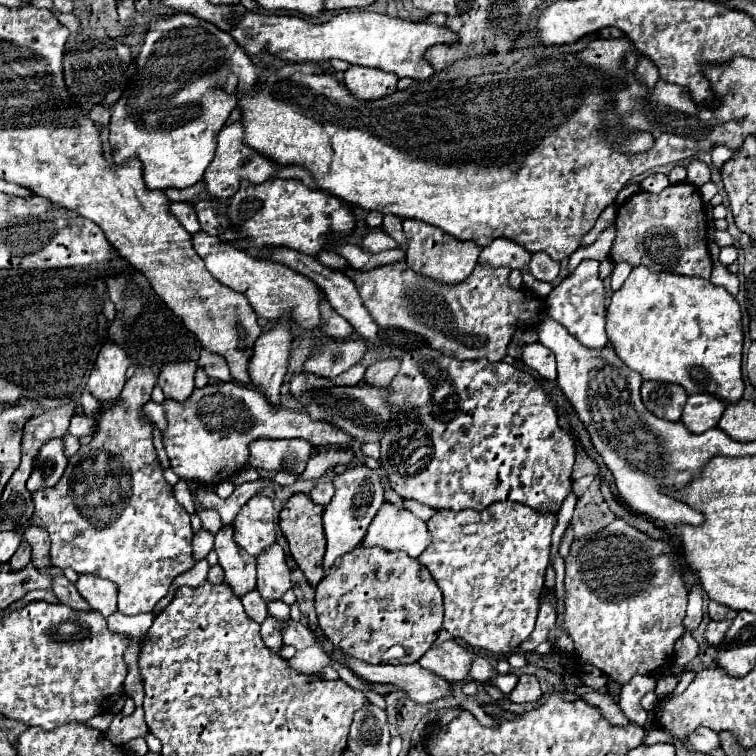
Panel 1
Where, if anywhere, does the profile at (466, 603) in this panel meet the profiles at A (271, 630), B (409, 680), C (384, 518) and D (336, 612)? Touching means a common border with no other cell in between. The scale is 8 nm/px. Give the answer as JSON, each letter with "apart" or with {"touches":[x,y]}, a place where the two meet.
{"A":"apart","B":"apart","C":{"touches":[429,540]},"D":{"touches":[437,586]}}

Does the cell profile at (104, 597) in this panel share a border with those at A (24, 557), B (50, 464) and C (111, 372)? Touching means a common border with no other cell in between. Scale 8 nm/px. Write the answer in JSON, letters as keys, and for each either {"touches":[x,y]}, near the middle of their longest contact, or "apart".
{"A":"apart","B":"apart","C":"apart"}

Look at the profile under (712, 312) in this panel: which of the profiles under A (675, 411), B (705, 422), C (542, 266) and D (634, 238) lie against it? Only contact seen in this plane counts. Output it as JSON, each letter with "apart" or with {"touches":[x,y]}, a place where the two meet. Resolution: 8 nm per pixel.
{"A":{"touches":[670,383]},"B":{"touches":[709,393]},"C":"apart","D":{"touches":[670,271]}}

